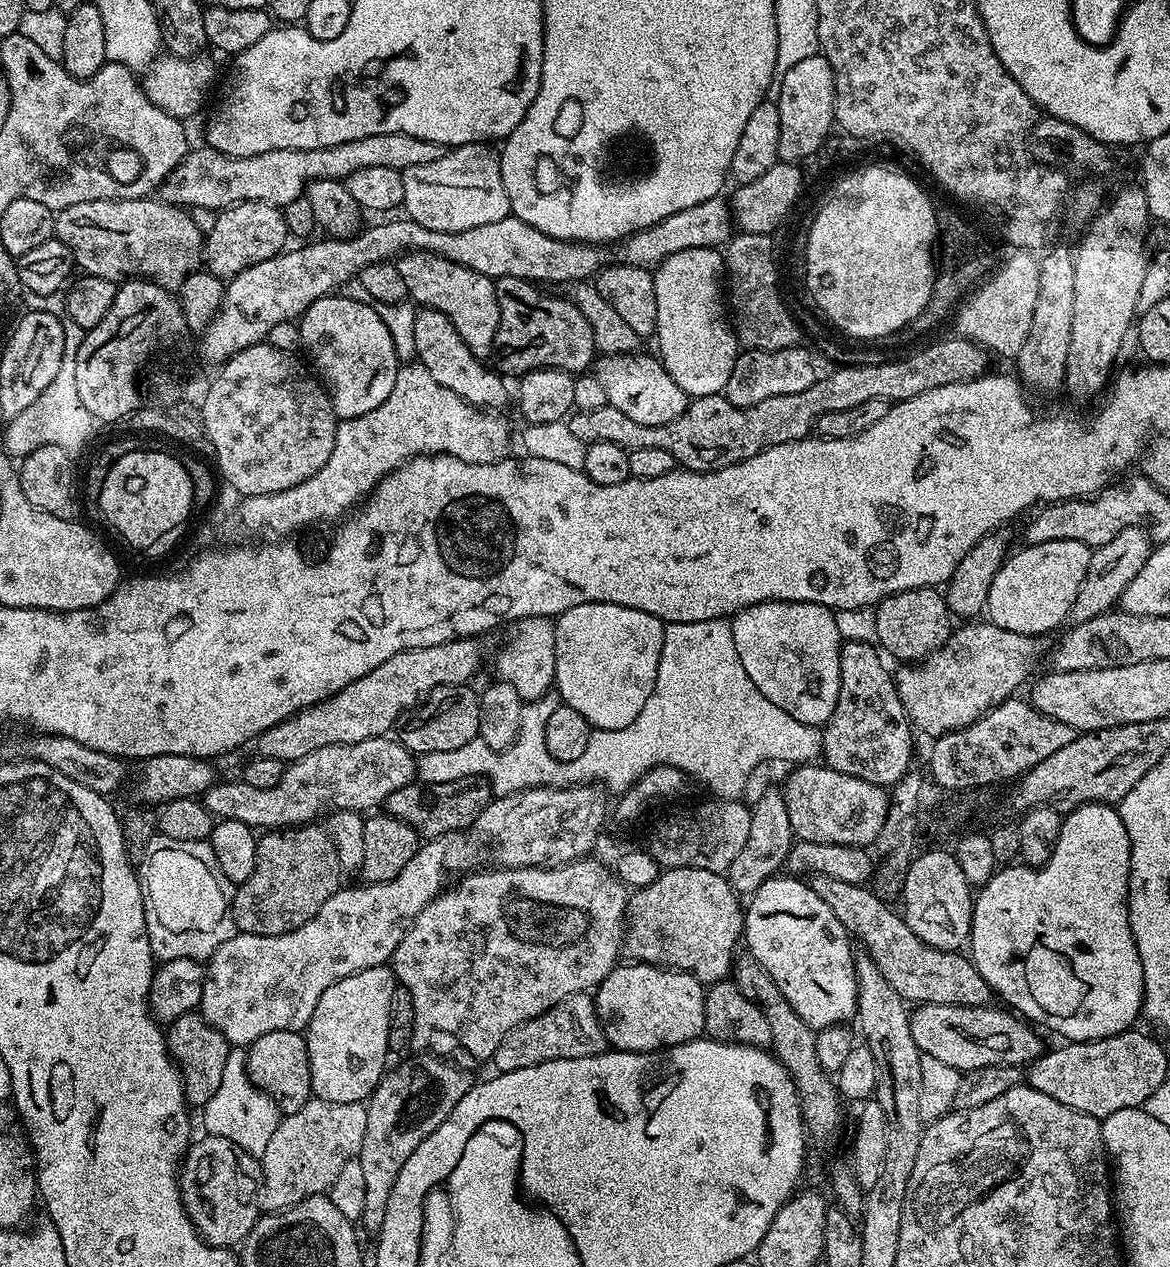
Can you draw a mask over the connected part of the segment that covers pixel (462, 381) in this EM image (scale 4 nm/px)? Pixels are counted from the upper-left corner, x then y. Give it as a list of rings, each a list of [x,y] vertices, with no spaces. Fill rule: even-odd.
[[[421,307],[414,318],[414,346],[416,360],[423,368],[430,370],[434,382],[438,382],[438,386],[446,386],[446,390],[454,390],[454,394],[458,394],[458,398],[467,404],[485,410],[500,410],[507,400],[509,403],[510,388],[504,385],[505,377],[491,367],[484,368],[485,361],[475,356],[466,342],[462,342],[462,334],[454,330],[454,322],[450,322],[446,314],[433,308]]]

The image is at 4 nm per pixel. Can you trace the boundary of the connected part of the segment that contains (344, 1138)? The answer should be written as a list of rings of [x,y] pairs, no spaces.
[[[313,1098],[306,1102],[306,1106],[302,1106],[302,1110],[284,1116],[266,1150],[258,1157],[262,1170],[261,1209],[265,1213],[284,1212],[306,1198],[327,1193],[338,1174],[342,1174],[342,1166],[359,1157],[362,1138],[366,1138],[366,1107],[363,1103],[326,1102]]]

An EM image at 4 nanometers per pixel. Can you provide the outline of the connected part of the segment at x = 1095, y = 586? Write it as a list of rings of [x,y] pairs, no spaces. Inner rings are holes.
[[[1140,528],[1122,530],[1106,546],[1095,549],[1090,558],[1090,566],[1086,570],[1086,578],[1078,590],[1078,598],[1070,613],[1073,625],[1086,622],[1090,618],[1102,615],[1103,612],[1115,609],[1120,603],[1120,596],[1134,582],[1138,570],[1146,566],[1146,558],[1154,550],[1153,541]]]

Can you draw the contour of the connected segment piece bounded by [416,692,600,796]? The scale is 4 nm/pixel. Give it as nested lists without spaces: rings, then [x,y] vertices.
[[[552,692],[523,703],[516,741],[501,752],[495,752],[493,748],[486,746],[484,740],[477,738],[454,750],[423,753],[416,762],[417,777],[425,784],[437,784],[481,776],[483,780],[487,780],[496,796],[525,792],[527,788],[570,788],[574,784],[595,782],[596,772],[600,772],[600,768],[560,768],[560,760],[554,758],[550,750],[546,750],[546,721],[554,714],[559,703],[559,697]]]

